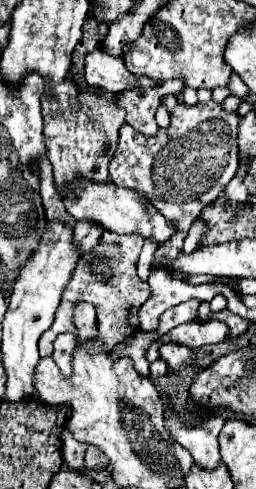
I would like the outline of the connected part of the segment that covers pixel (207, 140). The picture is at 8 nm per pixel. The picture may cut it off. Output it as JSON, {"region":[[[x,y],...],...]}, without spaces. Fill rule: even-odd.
{"region":[[[210,100],[208,104],[198,102],[196,106],[180,104],[174,108],[174,112],[170,112],[170,118],[172,118],[170,126],[166,130],[160,128],[156,136],[142,136],[130,124],[124,124],[120,128],[120,140],[118,140],[116,154],[110,162],[110,180],[116,186],[132,188],[132,190],[140,192],[142,196],[146,196],[150,200],[150,204],[160,214],[164,214],[164,216],[168,216],[168,220],[176,220],[176,224],[180,224],[180,232],[172,238],[172,244],[166,244],[164,248],[158,246],[154,256],[176,256],[176,252],[182,250],[182,242],[184,242],[192,222],[200,216],[200,212],[208,204],[212,204],[224,192],[224,188],[230,184],[230,180],[238,172],[236,132],[238,132],[240,116],[236,112],[228,114],[222,110],[222,106],[218,102]]]}

